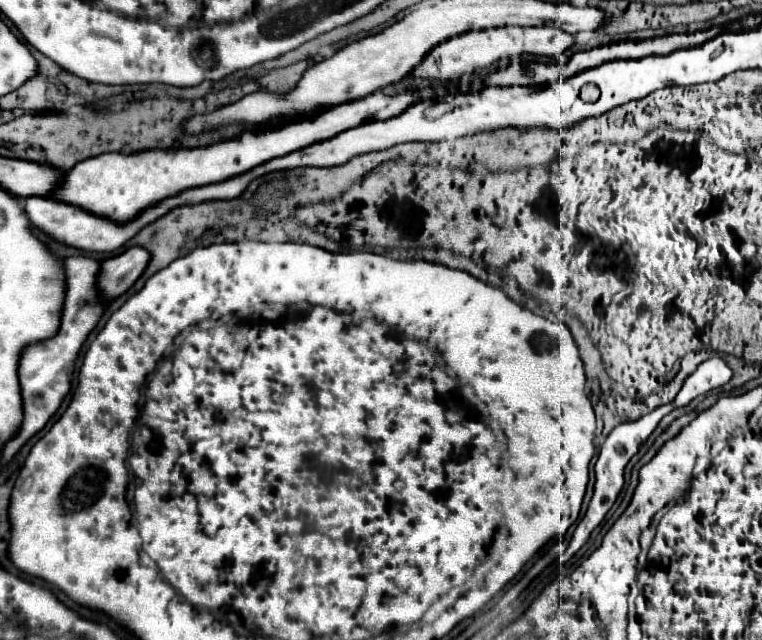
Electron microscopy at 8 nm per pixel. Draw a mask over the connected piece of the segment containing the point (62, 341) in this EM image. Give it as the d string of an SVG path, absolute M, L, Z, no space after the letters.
M70 256L66 258L64 266L66 266L66 300L62 310L62 324L54 338L32 344L22 352L18 372L20 372L22 400L24 400L24 422L18 436L14 436L4 446L2 450L4 460L10 460L20 450L20 446L28 438L32 438L36 432L40 432L46 426L46 422L56 414L62 400L70 392L70 386L72 386L70 378L72 378L78 354L82 350L82 344L86 342L88 334L96 328L96 324L100 322L108 306L108 302L98 302L98 298L94 298L94 294L98 294L98 290L94 290L94 278L98 278L98 266L100 266L98 260L88 256Z

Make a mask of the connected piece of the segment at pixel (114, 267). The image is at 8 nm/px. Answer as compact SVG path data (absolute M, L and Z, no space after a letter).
M132 246L124 254L104 260L98 290L106 300L114 300L116 296L124 294L144 272L150 262L150 252L142 246Z

